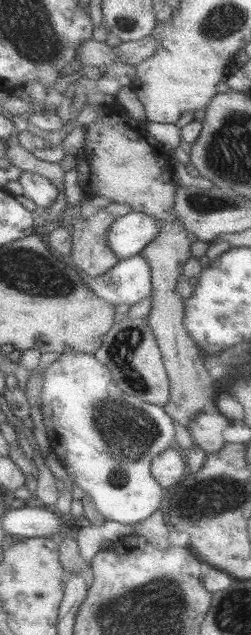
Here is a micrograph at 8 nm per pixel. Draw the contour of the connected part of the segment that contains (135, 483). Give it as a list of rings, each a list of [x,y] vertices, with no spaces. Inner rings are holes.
[[[74,351],[72,353],[64,353],[60,355],[52,365],[48,367],[44,374],[44,388],[42,389],[42,400],[41,400],[41,413],[44,417],[43,422],[46,426],[47,433],[49,434],[49,440],[52,445],[52,450],[58,455],[60,462],[67,470],[69,476],[73,481],[76,481],[85,493],[90,494],[95,501],[97,506],[110,520],[118,521],[120,523],[128,523],[133,525],[146,519],[149,515],[152,515],[154,511],[160,509],[160,505],[164,505],[166,500],[166,490],[161,486],[160,483],[153,477],[152,465],[153,460],[157,458],[157,455],[164,453],[169,450],[170,447],[175,446],[175,428],[173,425],[173,417],[165,411],[164,408],[154,405],[154,403],[147,403],[146,400],[139,399],[136,395],[130,395],[116,383],[112,370],[105,364],[102,363],[101,359],[98,359],[96,354],[90,353],[78,353]]]

